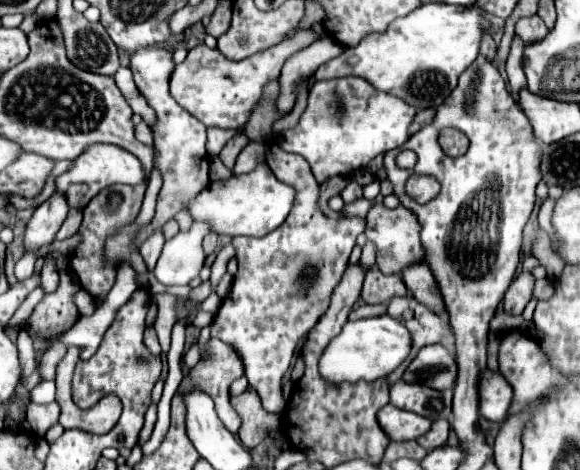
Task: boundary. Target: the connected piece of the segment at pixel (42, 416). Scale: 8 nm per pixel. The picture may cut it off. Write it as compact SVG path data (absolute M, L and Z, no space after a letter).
M57 402L45 404L45 406L37 406L37 404L29 404L27 406L27 422L33 428L33 432L41 438L53 424L57 424L59 418L59 406Z

